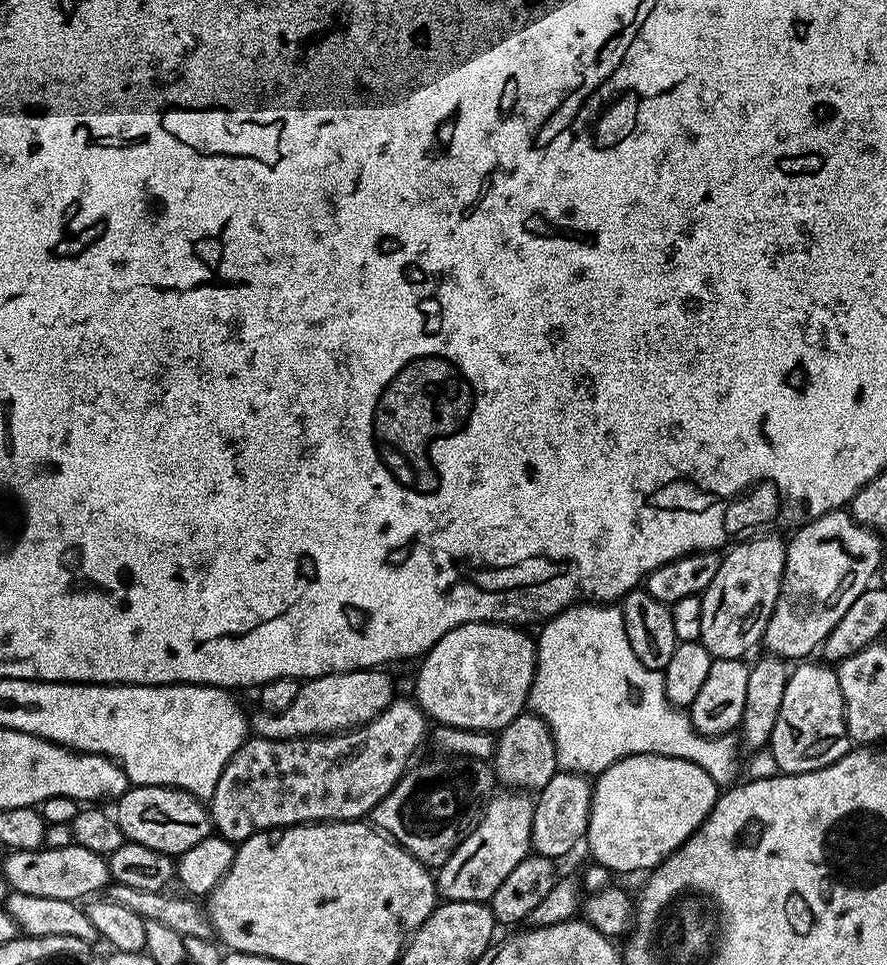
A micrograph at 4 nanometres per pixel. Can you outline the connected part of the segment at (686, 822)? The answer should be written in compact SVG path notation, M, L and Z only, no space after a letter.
M627 756L616 760L605 772L595 777L592 785L592 805L588 819L586 845L592 851L592 860L606 867L612 874L618 872L647 873L659 868L671 852L678 850L702 826L710 814L718 795L718 786L694 762L669 756Z

